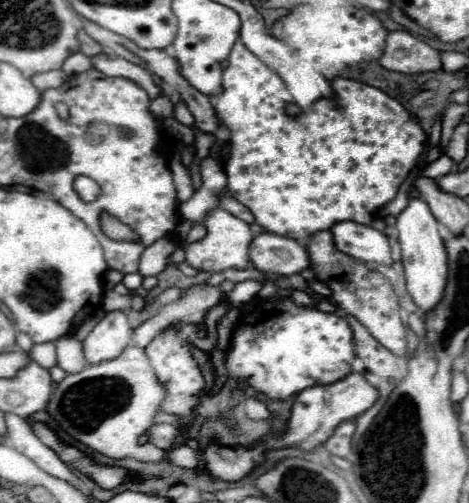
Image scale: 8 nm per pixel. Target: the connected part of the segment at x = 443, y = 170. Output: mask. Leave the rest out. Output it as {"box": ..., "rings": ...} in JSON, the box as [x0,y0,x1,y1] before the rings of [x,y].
{"box":[422,153,452,179],"rings":[[[442,153],[442,157],[440,159],[436,159],[434,163],[430,163],[426,169],[422,169],[422,177],[428,177],[428,179],[438,179],[438,177],[442,177],[442,175],[446,175],[446,173],[450,173],[452,171],[452,161],[450,161],[450,157],[446,155],[446,153]]]}

